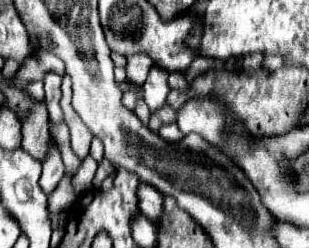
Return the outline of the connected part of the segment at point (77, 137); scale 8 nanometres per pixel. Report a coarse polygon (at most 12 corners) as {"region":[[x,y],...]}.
{"region":[[63,77],[61,109],[73,153],[83,159],[93,135],[71,107],[71,79]]}

